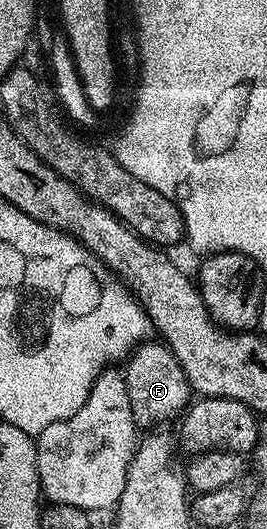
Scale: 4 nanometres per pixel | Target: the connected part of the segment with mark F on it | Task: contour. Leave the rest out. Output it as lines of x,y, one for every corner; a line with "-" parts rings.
160,340
142,342
124,363
123,373
129,389
133,421
138,427
157,428
162,424
169,424
165,422
171,421
173,417
176,419
190,405
191,391
187,376
177,357

